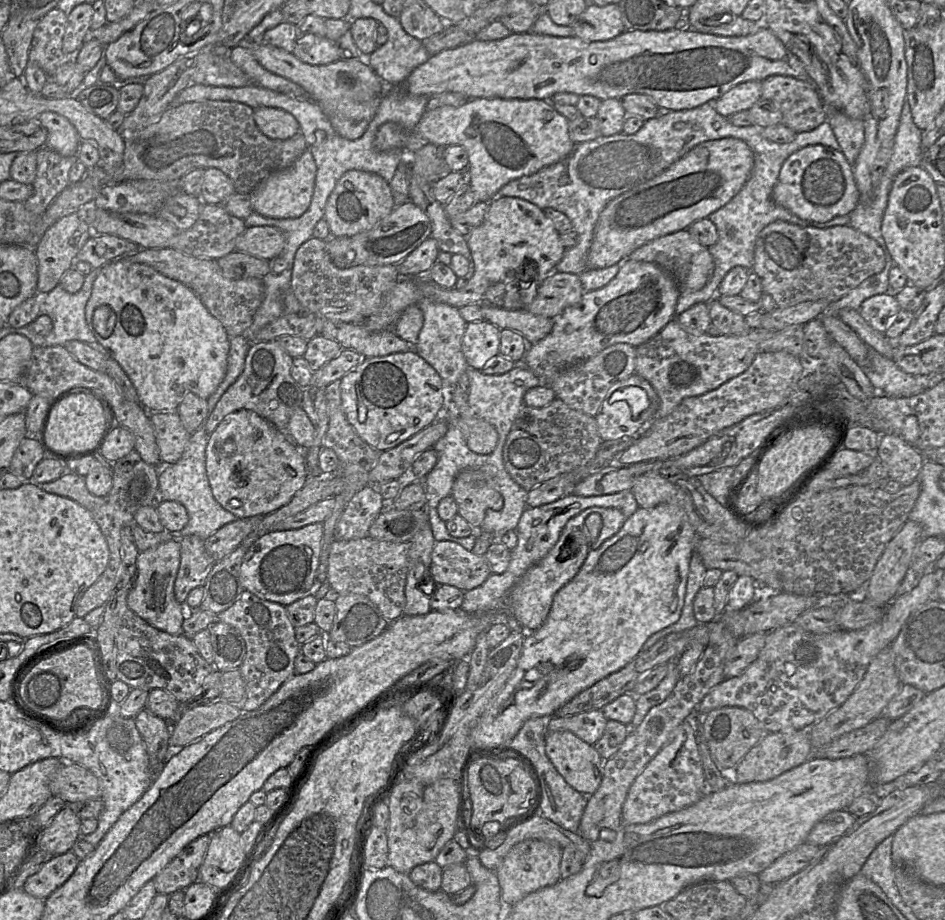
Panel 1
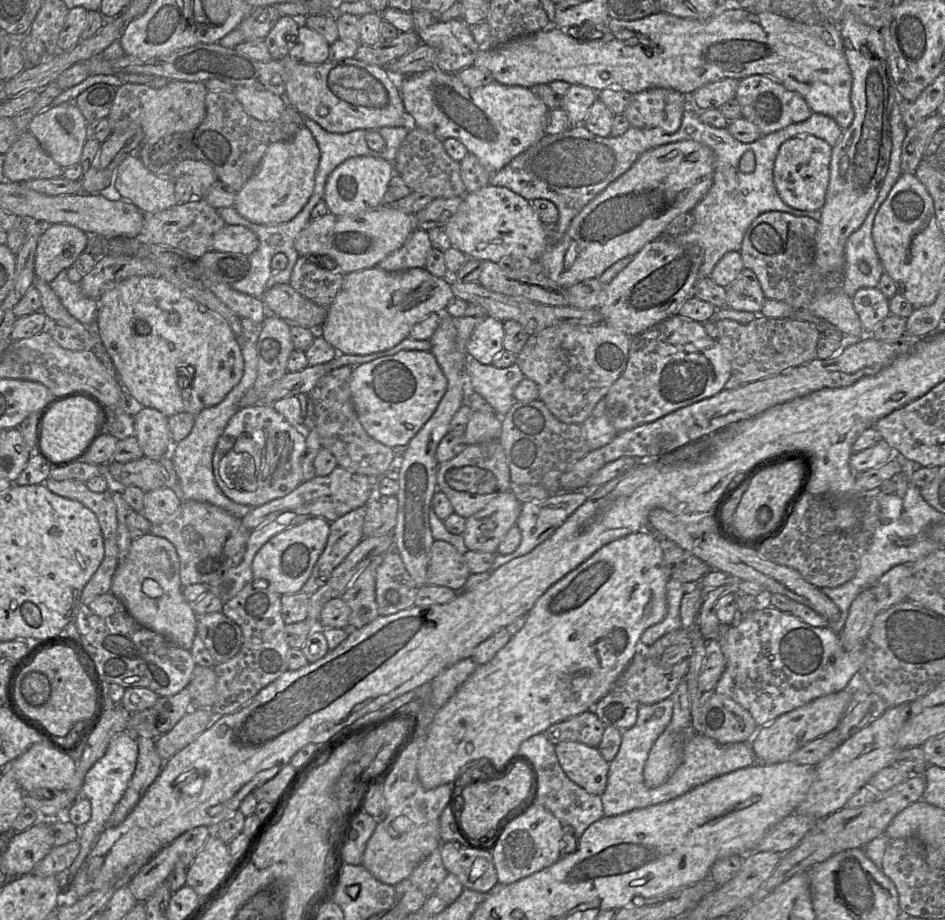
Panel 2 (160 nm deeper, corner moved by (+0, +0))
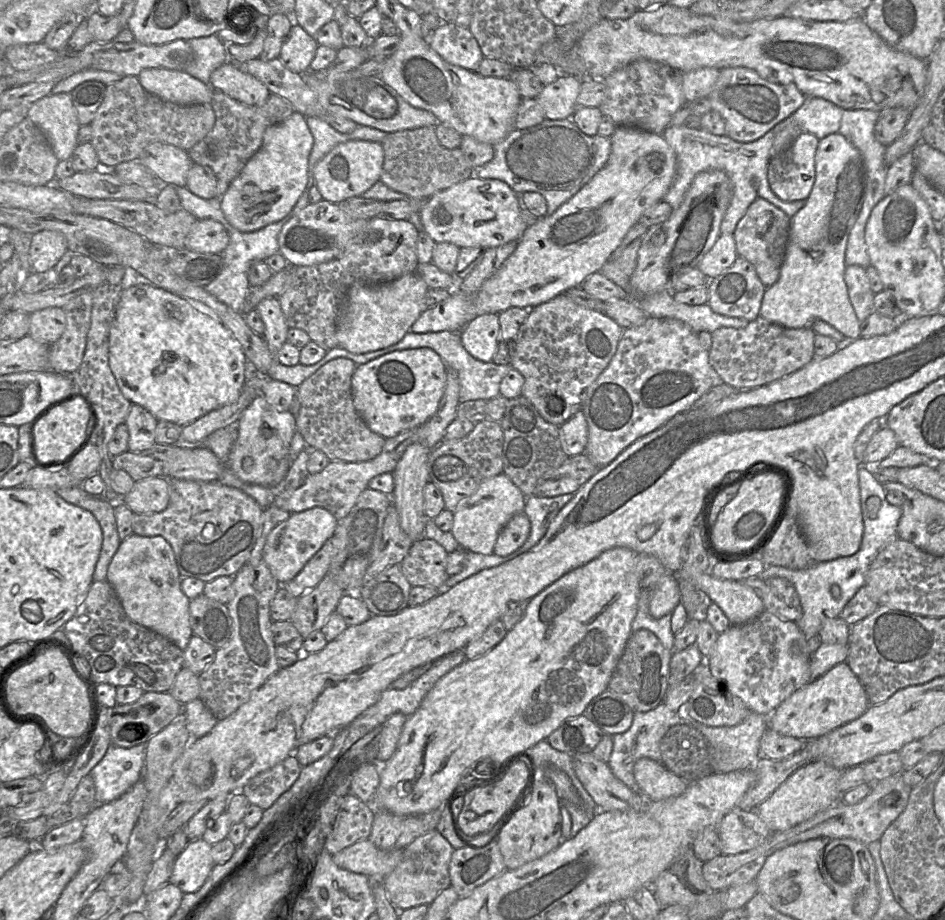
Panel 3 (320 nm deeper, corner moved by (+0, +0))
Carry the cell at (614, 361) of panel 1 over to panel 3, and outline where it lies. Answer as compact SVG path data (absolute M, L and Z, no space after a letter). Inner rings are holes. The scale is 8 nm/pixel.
M566 292L528 311L528 317L515 337L514 353L509 365L525 379L521 396L532 403L546 422L561 426L581 409L588 388L614 356L624 329L605 313L576 304Z

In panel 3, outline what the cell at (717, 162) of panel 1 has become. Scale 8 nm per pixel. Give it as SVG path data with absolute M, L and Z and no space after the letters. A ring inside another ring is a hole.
M617 125L615 131L610 136L611 140L611 153L606 164L587 182L576 194L574 194L569 200L563 203L554 213L551 215L545 215L540 217L538 221L527 226L525 232L521 238L517 241L517 245L513 253L504 261L502 266L493 274L490 278L484 281L480 289L472 294L466 294L464 292L454 292L449 298L441 303L428 307L417 321L412 325L411 331L414 333L428 333L428 332L441 332L441 331L460 331L470 320L485 313L500 313L511 307L519 307L530 309L545 302L550 301L557 295L568 291L571 288L580 286L590 275L599 272L605 262L610 258L612 253L621 244L623 238L630 230L632 226L638 223L640 217L644 211L653 206L654 204L663 200L665 194L672 185L676 174L677 157L675 151L667 143L662 134L657 134L642 129L633 127L627 127Z

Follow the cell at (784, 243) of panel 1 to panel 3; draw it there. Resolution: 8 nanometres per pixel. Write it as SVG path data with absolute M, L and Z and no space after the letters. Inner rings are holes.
M758 198L747 209L734 231L736 253L754 265L757 274L765 285L775 284L786 256L789 238L790 217L765 199Z

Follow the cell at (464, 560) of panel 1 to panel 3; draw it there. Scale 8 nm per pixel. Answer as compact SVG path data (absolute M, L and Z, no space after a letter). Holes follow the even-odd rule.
M432 539L413 542L400 563L401 571L411 586L442 589L449 578L446 572L448 553Z

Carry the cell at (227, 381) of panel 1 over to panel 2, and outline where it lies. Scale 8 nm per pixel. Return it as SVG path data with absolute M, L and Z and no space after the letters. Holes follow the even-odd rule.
M248 337L241 343L241 354L243 357L243 376L240 382L226 395L226 397L217 405L202 410L195 416L194 426L189 435L173 444L169 453L174 464L179 482L179 497L182 501L194 500L206 502L224 509L236 518L243 518L252 509L249 506L233 502L223 494L215 482L213 475L212 459L217 446L217 442L222 435L225 427L236 414L239 408L239 401L253 386L257 378L257 337Z

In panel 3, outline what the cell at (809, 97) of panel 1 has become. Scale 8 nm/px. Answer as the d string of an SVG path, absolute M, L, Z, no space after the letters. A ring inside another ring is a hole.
M746 67L720 69L707 98L711 103L711 111L718 112L725 123L725 135L738 142L761 138L776 124L792 115L806 99L795 85L773 83Z

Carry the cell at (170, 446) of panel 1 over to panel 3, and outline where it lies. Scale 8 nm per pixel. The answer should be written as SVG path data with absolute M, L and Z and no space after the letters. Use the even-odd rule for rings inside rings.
M131 404L125 421L129 432L128 451L142 452L155 444L155 430L158 421L146 409Z

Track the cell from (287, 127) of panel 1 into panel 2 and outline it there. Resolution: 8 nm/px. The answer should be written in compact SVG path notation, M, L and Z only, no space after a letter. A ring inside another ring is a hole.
M244 86L234 87L234 95L245 112L261 122L276 121L288 105L283 96Z

